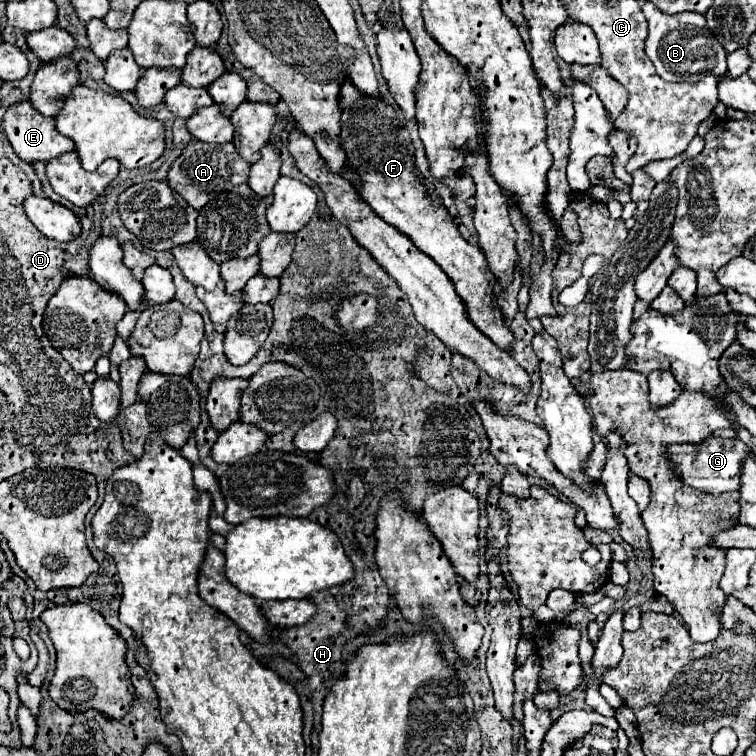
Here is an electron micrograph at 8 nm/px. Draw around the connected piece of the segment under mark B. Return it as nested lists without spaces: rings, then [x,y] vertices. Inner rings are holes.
[[[641,1],[641,9],[649,23],[645,53],[665,81],[697,83],[697,79],[703,79],[703,75],[709,73],[715,75],[715,79],[721,79],[725,75],[725,49],[711,35],[703,15],[699,13],[667,15],[655,9],[649,1]]]

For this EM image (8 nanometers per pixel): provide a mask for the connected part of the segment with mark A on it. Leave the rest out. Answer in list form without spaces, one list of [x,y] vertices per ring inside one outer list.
[[[191,141],[181,155],[173,161],[169,167],[167,183],[169,187],[179,193],[193,209],[201,209],[207,201],[211,201],[219,191],[229,191],[235,185],[247,183],[249,177],[249,163],[239,157],[237,149],[233,143],[223,143],[223,145],[211,145],[211,143],[201,143],[201,141]]]

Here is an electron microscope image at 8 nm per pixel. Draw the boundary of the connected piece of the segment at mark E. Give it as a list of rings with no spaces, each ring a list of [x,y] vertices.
[[[27,99],[7,107],[7,115],[3,115],[3,131],[5,131],[13,151],[19,155],[21,161],[27,161],[27,163],[35,163],[35,161],[47,163],[55,157],[75,149],[71,139],[67,139],[65,135],[59,135],[55,131],[55,119],[41,115]]]

